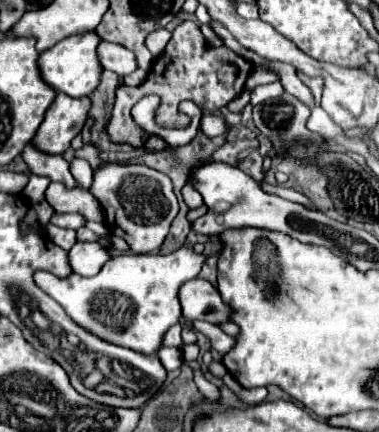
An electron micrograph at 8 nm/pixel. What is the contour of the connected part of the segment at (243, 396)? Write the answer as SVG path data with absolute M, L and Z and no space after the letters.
M226 375L222 381L224 381L224 385L228 385L228 389L232 389L232 391L236 393L236 397L238 397L242 403L246 403L246 405L256 405L256 403L264 401L264 397L266 397L266 387L246 389L246 387L238 385L232 375Z

